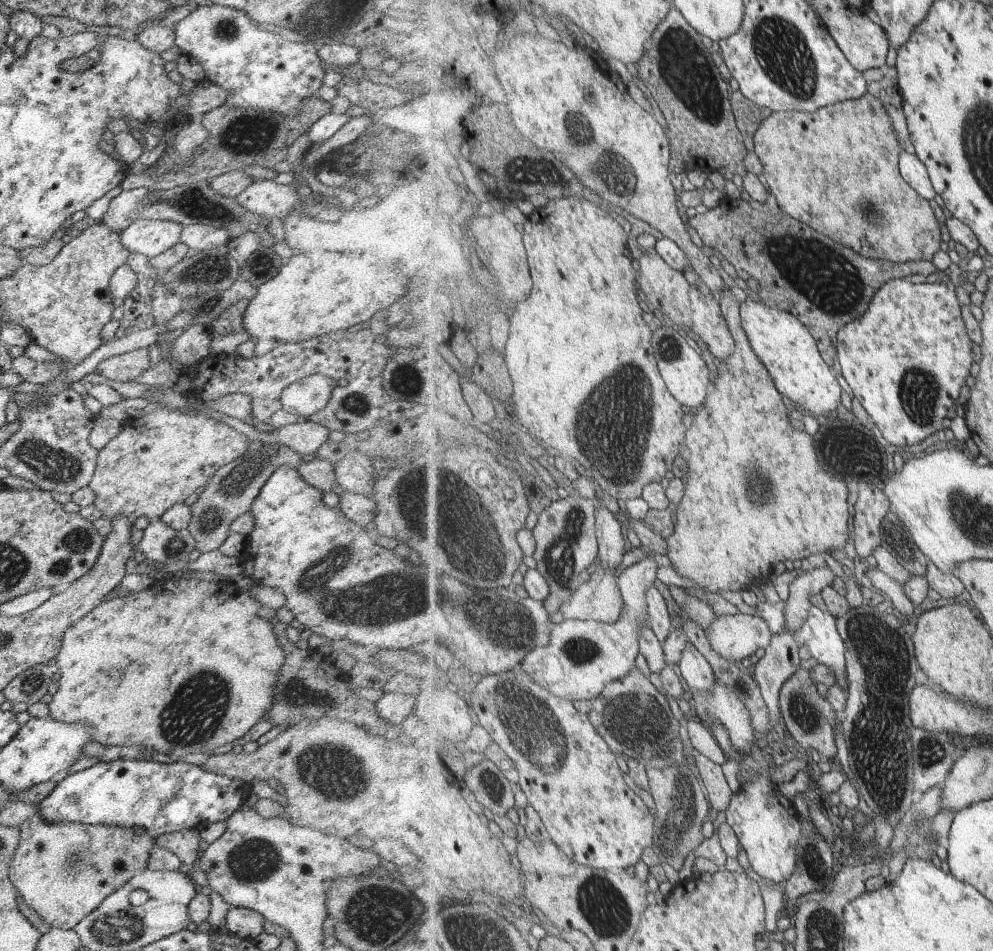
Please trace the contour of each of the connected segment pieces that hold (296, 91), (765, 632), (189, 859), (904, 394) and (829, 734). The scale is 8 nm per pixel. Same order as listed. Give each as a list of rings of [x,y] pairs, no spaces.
[[[215,4],[198,6],[174,28],[174,44],[178,46],[181,54],[195,57],[201,62],[205,71],[204,80],[233,92],[224,102],[230,107],[256,108],[261,112],[290,117],[298,112],[301,100],[311,95],[316,96],[317,88],[322,85],[321,78],[325,71],[317,58],[317,46],[311,42],[298,41],[278,30],[262,28],[244,12]]]
[[[740,612],[736,615],[715,615],[712,624],[702,631],[711,649],[729,662],[740,661],[742,658],[755,654],[759,648],[770,645],[775,636],[769,623],[764,621],[761,615],[749,615]]]
[[[185,829],[176,834],[161,836],[154,840],[159,846],[167,848],[178,856],[183,869],[195,866],[197,862],[197,846],[199,846],[198,829]]]
[[[951,276],[947,281],[938,282],[932,277],[920,284],[913,284],[904,277],[890,280],[879,287],[863,318],[839,331],[837,358],[842,374],[853,395],[869,414],[870,423],[879,427],[882,435],[895,446],[913,446],[943,429],[945,418],[953,415],[957,398],[971,374],[975,362],[973,342],[961,316],[956,285]]]
[[[807,668],[799,670],[783,685],[780,692],[780,707],[788,732],[802,747],[814,748],[829,760],[837,759],[837,732],[835,726],[843,721],[843,715],[836,711],[827,695],[819,694],[817,683]]]

